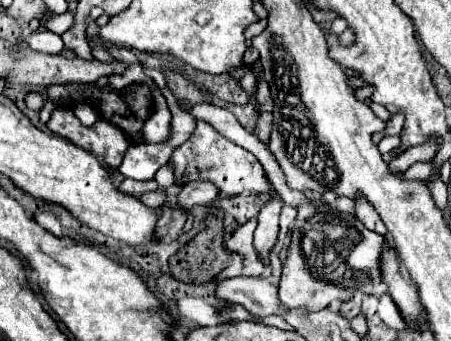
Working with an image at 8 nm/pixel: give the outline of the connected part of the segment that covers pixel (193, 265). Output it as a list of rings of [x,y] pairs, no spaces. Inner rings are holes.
[[[215,213],[209,219],[209,227],[201,233],[197,233],[189,243],[185,243],[171,259],[169,259],[169,269],[171,275],[181,281],[181,283],[193,283],[193,285],[201,285],[211,281],[221,269],[227,267],[231,259],[231,253],[225,249],[225,237],[221,231],[215,231]]]

